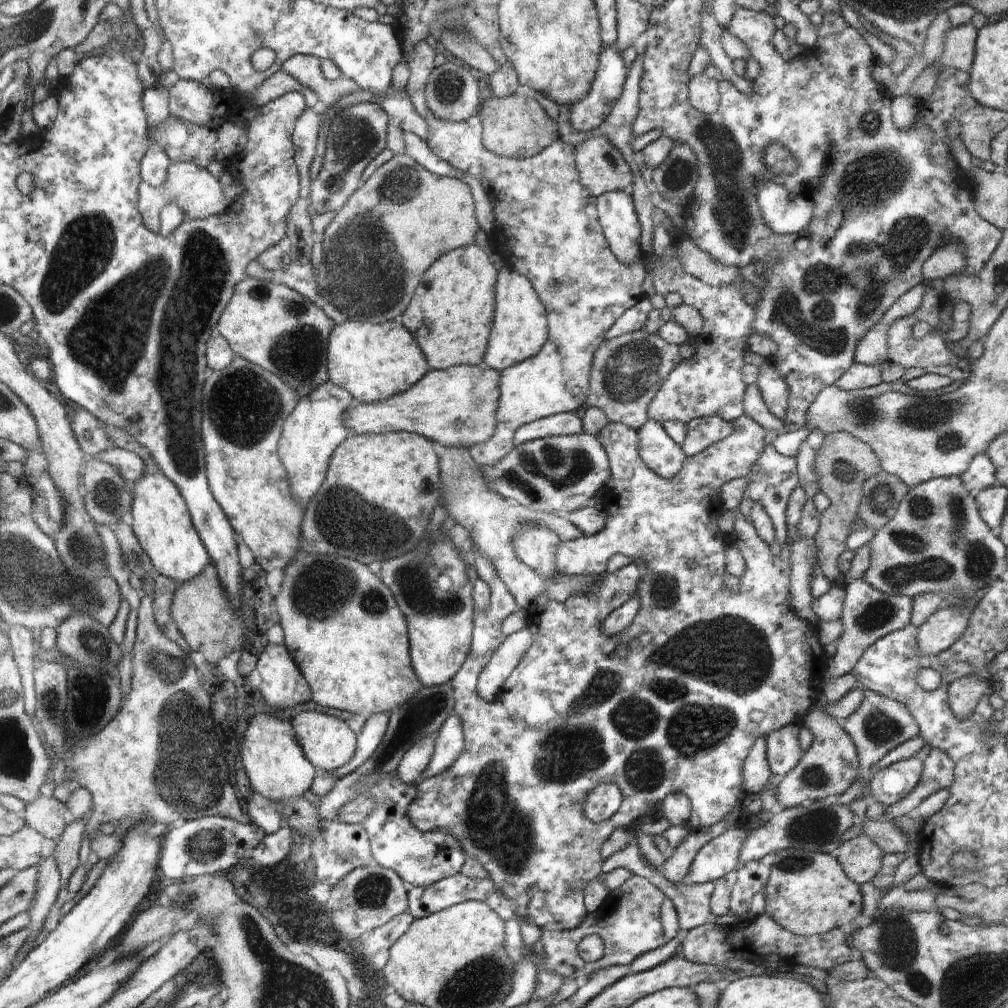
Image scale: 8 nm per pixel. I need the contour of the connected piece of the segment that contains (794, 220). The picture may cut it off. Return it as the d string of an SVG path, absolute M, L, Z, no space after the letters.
M772 181L757 183L757 202L764 222L781 235L796 234L809 225L813 202Z

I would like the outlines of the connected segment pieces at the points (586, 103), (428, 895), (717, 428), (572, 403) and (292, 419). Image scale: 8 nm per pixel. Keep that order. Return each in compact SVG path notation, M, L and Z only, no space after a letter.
M613 46L603 47L589 93L569 106L569 121L580 132L597 129L613 109L627 79L627 64Z
M460 872L457 875L443 878L436 882L436 884L432 884L432 886L426 888L410 886L408 891L409 903L407 910L414 915L415 919L421 919L429 914L444 910L464 901L485 902L505 921L516 918L517 902L513 898L505 897L496 888L492 880L490 880L490 877L483 879L470 878Z
M719 416L698 417L687 423L687 435L682 442L682 450L688 457L697 455L711 444L731 435L734 422Z
M420 41L412 44L408 52L408 55L404 55L404 60L408 63L411 73L405 91L416 112L429 124L431 133L426 141L427 145L438 158L462 173L468 172L481 182L496 216L494 229L489 236L491 242L508 266L528 277L546 311L548 338L544 346L532 358L501 372L496 430L485 443L470 448L471 457L476 464L495 465L511 451L513 434L522 425L556 413L580 413L580 408L586 403L589 395L593 354L599 344L602 344L606 331L616 319L644 296L641 286L646 263L643 258L633 265L622 264L610 250L597 215L597 197L592 196L590 190L579 181L574 156L575 147L559 138L542 152L525 159L503 157L490 152L484 148L481 141L483 126L478 114L455 123L439 120L428 110L425 86L434 68L434 49L426 41Z
M328 382L312 391L310 395L300 398L298 406L288 415L288 432L284 432L280 456L284 456L284 464L288 464L287 473L293 497L304 506L323 486L334 451L352 433L345 425L345 413L356 404L355 397L345 388Z

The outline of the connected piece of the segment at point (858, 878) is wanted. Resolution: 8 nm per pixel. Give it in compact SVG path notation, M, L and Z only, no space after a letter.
M862 834L840 844L836 859L846 876L861 885L880 872L883 855L882 849L868 835Z

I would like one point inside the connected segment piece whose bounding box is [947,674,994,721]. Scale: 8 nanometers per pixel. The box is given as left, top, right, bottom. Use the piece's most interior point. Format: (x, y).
(964, 693)

